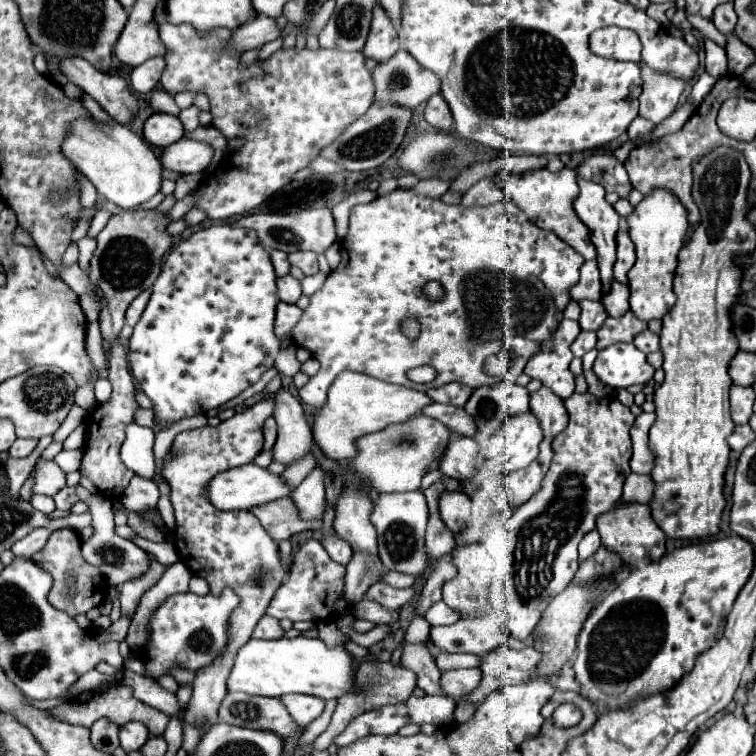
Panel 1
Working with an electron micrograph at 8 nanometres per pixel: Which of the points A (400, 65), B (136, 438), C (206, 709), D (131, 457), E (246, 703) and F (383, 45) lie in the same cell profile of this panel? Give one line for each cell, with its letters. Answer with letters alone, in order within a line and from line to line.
A
B D
C
E
F

